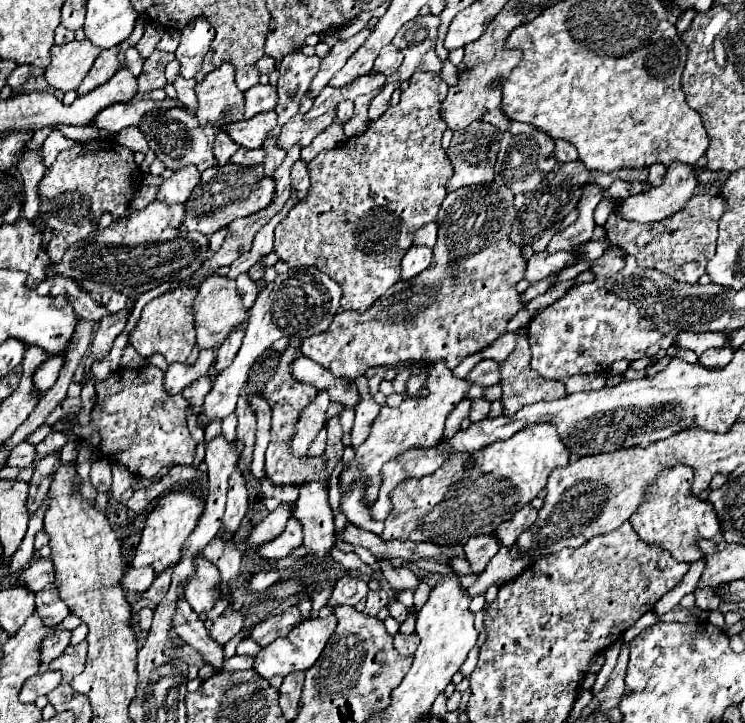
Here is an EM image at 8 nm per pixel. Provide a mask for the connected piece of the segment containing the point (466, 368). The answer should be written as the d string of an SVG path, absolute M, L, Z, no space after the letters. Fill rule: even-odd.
M474 353L472 357L466 357L458 367L452 369L452 375L458 377L458 379L464 379L464 377L472 371L472 367L474 367L478 361L480 361L480 353Z

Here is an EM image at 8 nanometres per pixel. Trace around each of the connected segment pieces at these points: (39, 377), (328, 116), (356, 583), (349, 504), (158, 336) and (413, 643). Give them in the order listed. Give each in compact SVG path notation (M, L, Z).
M54 355L54 357L48 357L38 369L36 369L36 373L34 373L34 385L38 387L38 389L42 389L42 391L46 391L46 389L50 389L54 383L56 383L56 379L58 379L58 373L60 373L60 369L62 369L62 365L64 365L64 357L62 355Z
M304 95L302 103L300 103L300 111L282 127L282 133L278 137L278 147L284 149L284 151L290 151L292 145L300 145L300 147L306 147L312 143L312 139L322 133L332 121L334 121L334 115L336 111L326 111L324 115L320 115L318 119L306 123L304 121L304 113L312 107L312 99L308 95Z
M344 575L336 581L334 591L328 599L328 607L336 607L336 605L356 605L360 599L364 599L368 595L368 585L362 579Z
M356 483L356 487L348 493L342 493L342 511L344 515L348 517L350 523L354 523L356 527L360 529L366 529L370 533L376 533L376 535L382 535L382 529L384 525L380 521L374 521L368 513L368 509L364 509L364 503L362 503L362 493L364 493L364 487L360 487L360 483Z
M180 285L156 299L152 299L144 309L136 329L130 333L130 345L144 357L160 353L168 363L184 363L196 345L196 331L194 331L194 315L192 303L196 299L196 287Z
M396 633L394 635L394 649L404 655L404 657L412 657L416 653L416 647L418 647L418 639L416 639L416 633L412 635L402 635L402 633Z

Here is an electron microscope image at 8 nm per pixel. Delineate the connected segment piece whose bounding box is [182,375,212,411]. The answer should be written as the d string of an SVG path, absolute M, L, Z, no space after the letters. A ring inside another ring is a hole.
M204 375L202 379L198 379L198 383L192 383L188 389L182 391L182 395L188 399L192 411L200 411L204 395L208 395L210 387L212 387L212 381L208 379L208 375Z

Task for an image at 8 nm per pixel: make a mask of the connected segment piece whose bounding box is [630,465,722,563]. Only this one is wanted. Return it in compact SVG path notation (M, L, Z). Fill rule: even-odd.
M678 465L674 469L662 471L644 491L644 501L630 517L632 529L648 545L660 545L674 559L694 563L702 559L702 553L696 545L698 539L710 539L714 543L722 541L722 531L714 513L712 503L700 501L690 495L690 467ZM650 495L650 497L648 497Z

